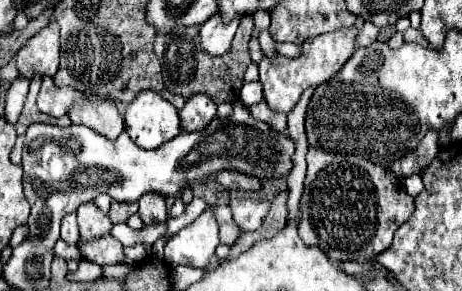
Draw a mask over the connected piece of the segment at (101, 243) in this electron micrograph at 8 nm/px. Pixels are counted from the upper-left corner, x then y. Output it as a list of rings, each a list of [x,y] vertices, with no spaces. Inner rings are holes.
[[[105,234],[93,242],[79,242],[79,250],[81,250],[81,256],[85,260],[97,262],[101,266],[123,264],[123,260],[125,260],[121,242],[117,242],[111,234]]]

